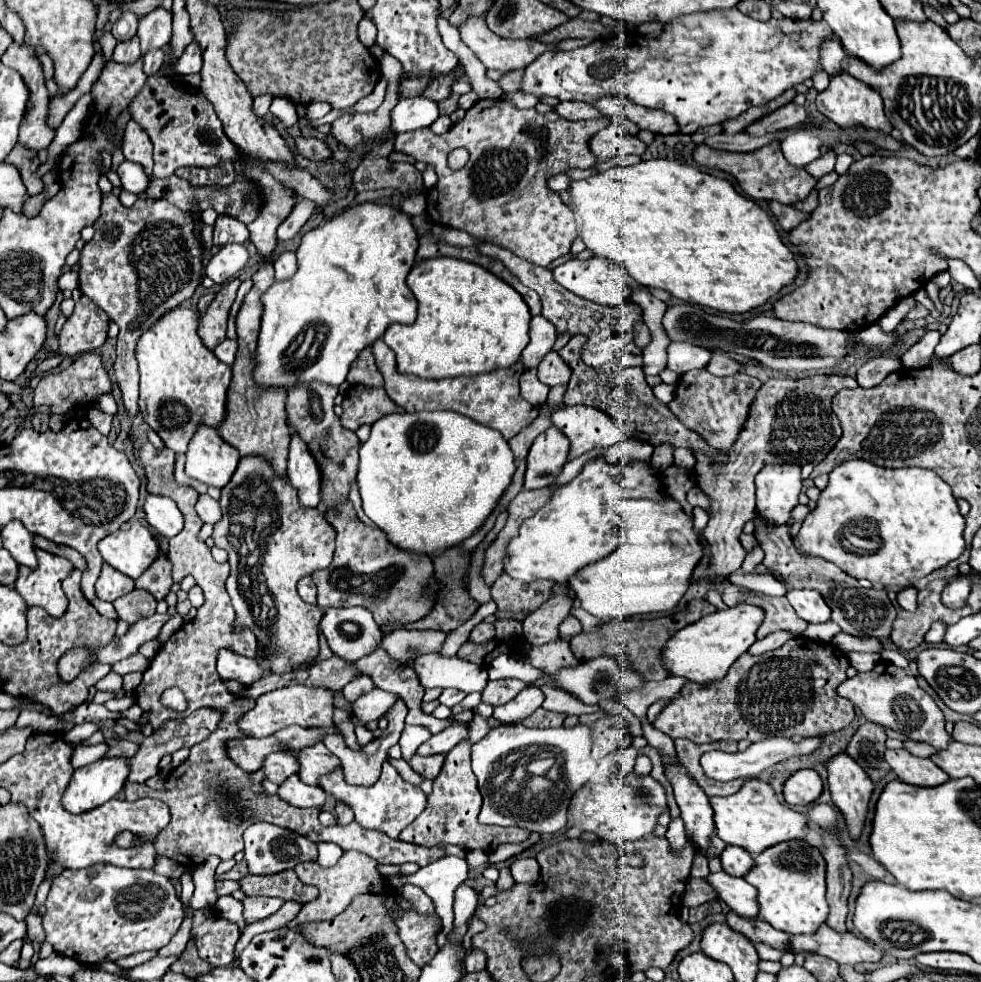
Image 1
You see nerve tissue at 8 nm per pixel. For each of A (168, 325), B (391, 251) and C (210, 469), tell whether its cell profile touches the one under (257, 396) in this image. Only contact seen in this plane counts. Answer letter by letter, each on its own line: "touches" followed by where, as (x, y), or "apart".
A: touches (226, 396)
B: touches (257, 344)
C: touches (228, 443)

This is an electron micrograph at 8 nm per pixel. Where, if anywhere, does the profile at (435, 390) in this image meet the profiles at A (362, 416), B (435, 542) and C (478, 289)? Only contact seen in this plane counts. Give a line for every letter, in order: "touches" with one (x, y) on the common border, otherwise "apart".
A: touches (392, 399)
B: touches (463, 415)
C: touches (442, 377)

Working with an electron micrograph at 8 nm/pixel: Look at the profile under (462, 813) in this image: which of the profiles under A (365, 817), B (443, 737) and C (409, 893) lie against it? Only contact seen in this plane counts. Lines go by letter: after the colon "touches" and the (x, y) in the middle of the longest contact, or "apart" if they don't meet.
A: touches (415, 818)
B: touches (455, 746)
C: apart

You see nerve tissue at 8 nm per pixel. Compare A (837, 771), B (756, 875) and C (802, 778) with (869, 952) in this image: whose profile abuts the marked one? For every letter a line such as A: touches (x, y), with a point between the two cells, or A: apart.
A: apart
B: touches (809, 933)
C: apart

